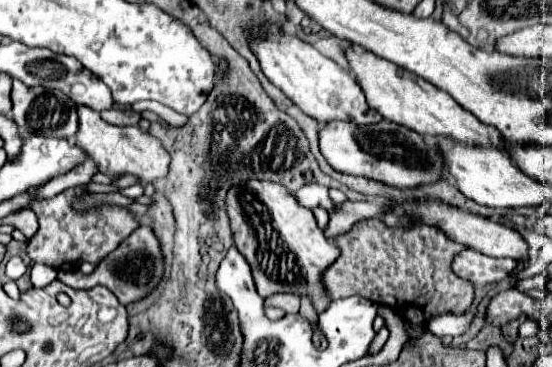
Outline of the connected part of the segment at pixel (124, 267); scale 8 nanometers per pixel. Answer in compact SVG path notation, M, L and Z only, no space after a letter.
M142 225L134 229L110 255L106 255L102 263L96 265L94 273L90 275L82 275L80 271L58 273L58 279L74 289L92 289L96 285L104 285L120 299L122 305L142 299L152 287L158 285L160 277L162 277L162 253L160 253L158 239L154 237L150 227L142 227Z

